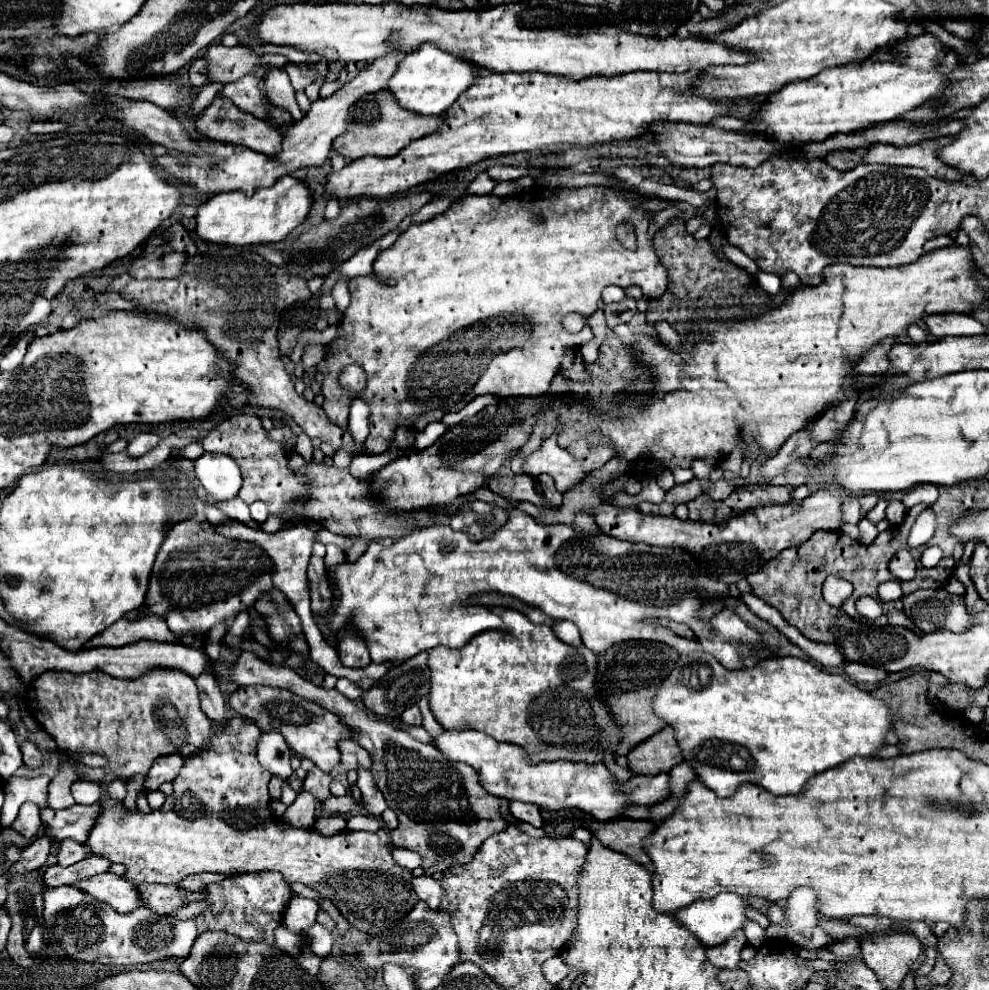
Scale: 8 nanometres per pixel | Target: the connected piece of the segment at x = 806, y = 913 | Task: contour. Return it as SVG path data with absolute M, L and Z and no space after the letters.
M808 887L794 889L786 899L784 909L792 929L804 937L810 937L812 929L818 925L818 919L820 919L814 905L814 891L810 891Z

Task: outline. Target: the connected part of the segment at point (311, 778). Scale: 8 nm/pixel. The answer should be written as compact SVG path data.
M314 767L312 771L308 771L308 777L304 779L304 787L306 791L310 791L318 801L330 797L330 781L332 777L324 771L320 771L318 767Z

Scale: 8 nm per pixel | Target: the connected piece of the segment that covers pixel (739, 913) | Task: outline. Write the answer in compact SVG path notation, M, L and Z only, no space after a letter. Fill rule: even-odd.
M734 893L698 899L672 915L706 947L726 941L734 931L744 929L748 921L744 915L744 901Z

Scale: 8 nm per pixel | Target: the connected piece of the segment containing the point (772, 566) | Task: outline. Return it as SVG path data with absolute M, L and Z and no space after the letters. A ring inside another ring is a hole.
M818 531L804 545L790 547L790 549L782 551L776 559L772 559L772 563L766 563L758 573L752 573L746 577L748 583L752 585L756 597L760 597L768 605L776 607L790 625L798 627L812 641L832 643L832 633L828 631L828 627L830 627L836 611L822 597L822 585L828 575L838 575L840 579L846 579L854 585L854 593L844 601L842 611L858 621L866 621L856 611L858 597L868 595L868 597L876 599L878 585L884 583L886 579L894 579L894 575L888 575L888 563L896 553L894 547L838 545L838 541L840 541L840 533L826 537L824 531ZM825 607L828 607L830 611L824 613ZM852 613L858 613L858 615L852 615Z

